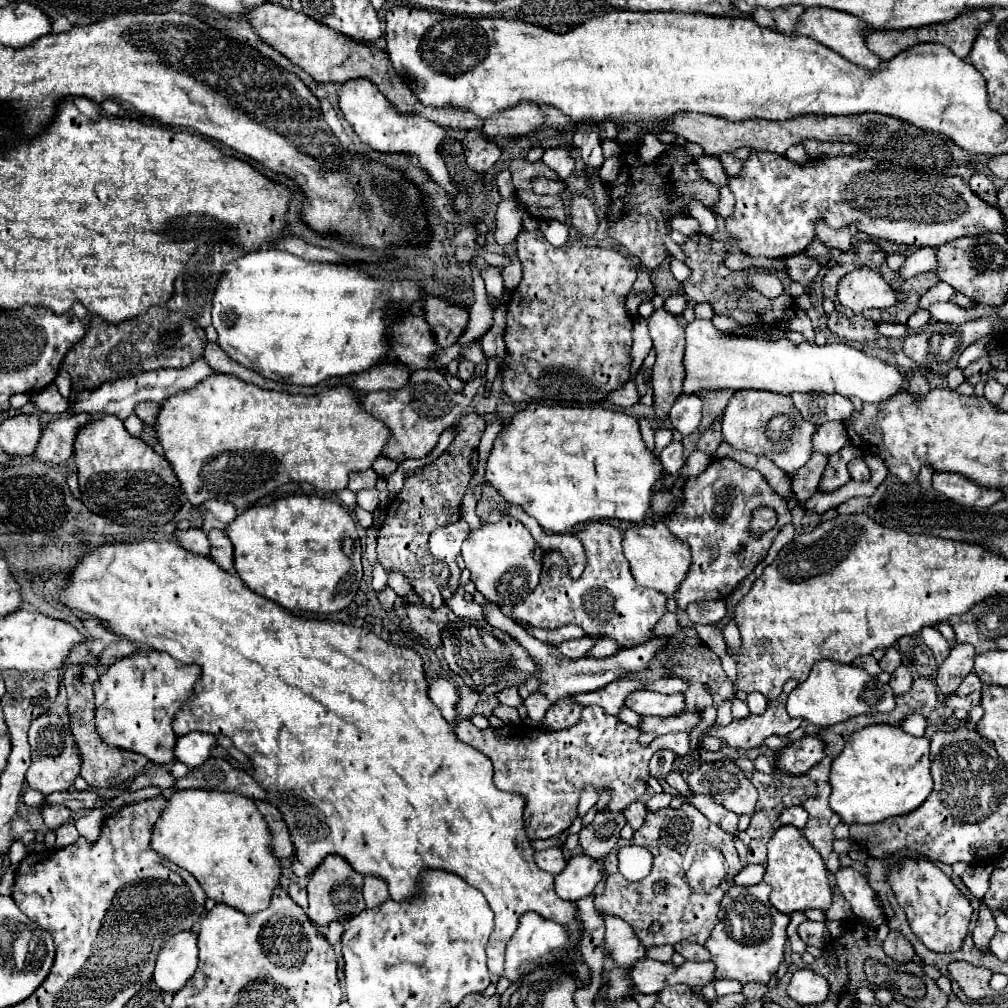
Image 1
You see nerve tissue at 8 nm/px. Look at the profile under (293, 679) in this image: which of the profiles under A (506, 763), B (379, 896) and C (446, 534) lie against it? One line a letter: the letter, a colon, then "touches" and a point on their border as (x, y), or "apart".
A: touches (493, 776)
B: touches (380, 879)
C: apart

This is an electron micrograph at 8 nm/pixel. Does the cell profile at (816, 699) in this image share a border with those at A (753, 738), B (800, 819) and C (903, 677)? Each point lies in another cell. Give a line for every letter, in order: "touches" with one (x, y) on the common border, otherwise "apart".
A: touches (786, 707)
B: apart
C: touches (891, 688)

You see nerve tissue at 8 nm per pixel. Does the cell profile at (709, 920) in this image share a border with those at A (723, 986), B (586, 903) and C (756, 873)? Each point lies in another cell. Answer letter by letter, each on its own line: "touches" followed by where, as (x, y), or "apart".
A: apart
B: touches (595, 906)
C: touches (737, 874)

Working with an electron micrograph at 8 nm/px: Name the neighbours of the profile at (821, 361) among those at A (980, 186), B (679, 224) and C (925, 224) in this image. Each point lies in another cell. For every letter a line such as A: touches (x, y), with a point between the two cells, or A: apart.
A: apart
B: apart
C: apart

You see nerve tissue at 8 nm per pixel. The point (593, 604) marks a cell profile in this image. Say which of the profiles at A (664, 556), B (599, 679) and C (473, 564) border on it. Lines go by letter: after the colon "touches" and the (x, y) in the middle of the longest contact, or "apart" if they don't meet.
A: touches (631, 572)
B: touches (638, 644)
C: touches (534, 589)

